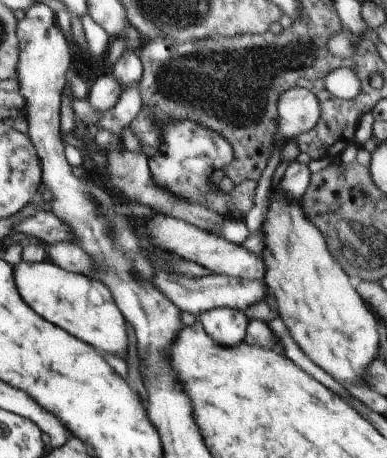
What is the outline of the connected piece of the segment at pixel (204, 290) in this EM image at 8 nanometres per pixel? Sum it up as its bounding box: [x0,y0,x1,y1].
[154,270,268,316]

